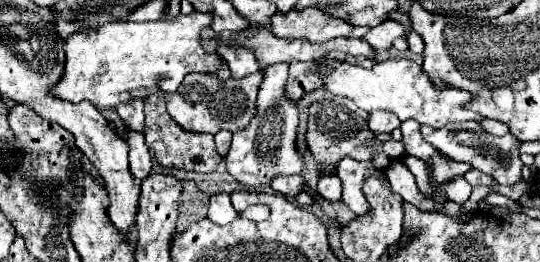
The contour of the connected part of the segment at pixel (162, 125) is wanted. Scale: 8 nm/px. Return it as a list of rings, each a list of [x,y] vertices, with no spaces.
[[[163,91],[151,93],[145,99],[145,141],[147,147],[155,153],[155,159],[163,165],[163,167],[177,167],[177,169],[191,169],[191,171],[199,171],[199,173],[213,173],[219,163],[221,163],[221,155],[215,149],[215,141],[213,135],[209,133],[193,133],[187,131],[183,127],[179,127],[171,115],[167,115],[165,111],[165,99],[163,99]]]

